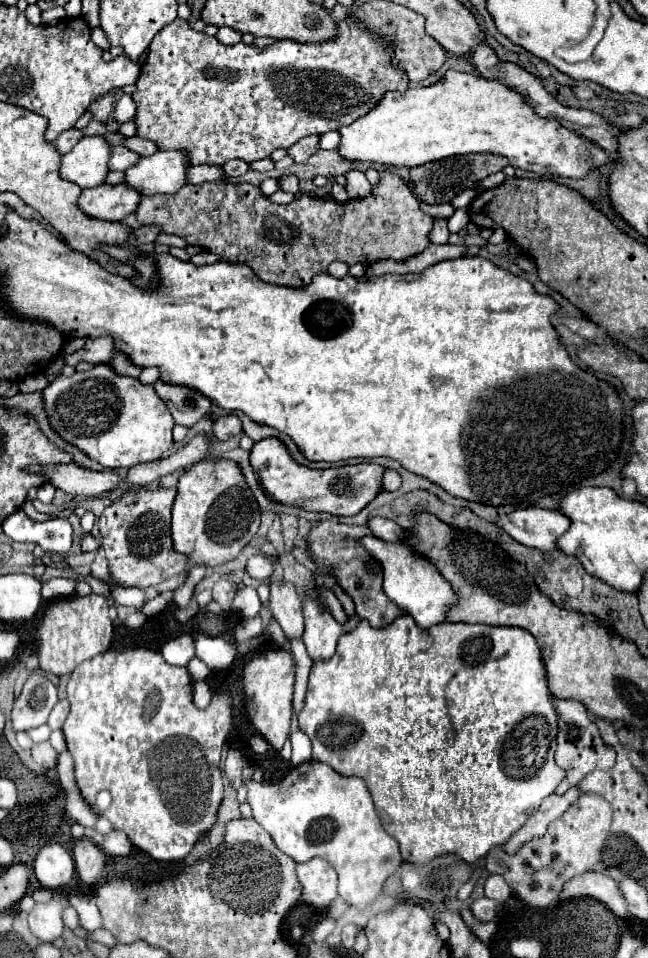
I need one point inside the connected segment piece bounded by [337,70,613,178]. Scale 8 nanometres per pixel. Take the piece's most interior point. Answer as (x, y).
(460, 114)

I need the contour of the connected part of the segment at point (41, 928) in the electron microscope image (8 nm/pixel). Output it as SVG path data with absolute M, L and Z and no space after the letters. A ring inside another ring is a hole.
M53 896L45 904L35 904L35 908L29 912L29 928L41 942L53 942L61 938L63 932L63 920L61 912L69 906L65 896Z

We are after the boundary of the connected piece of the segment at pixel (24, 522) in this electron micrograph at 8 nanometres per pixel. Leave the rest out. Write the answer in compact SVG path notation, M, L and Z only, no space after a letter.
M23 510L15 512L13 524L11 516L3 522L3 532L17 542L35 542L45 552L65 554L71 548L73 528L67 518L51 518L47 522L33 522Z

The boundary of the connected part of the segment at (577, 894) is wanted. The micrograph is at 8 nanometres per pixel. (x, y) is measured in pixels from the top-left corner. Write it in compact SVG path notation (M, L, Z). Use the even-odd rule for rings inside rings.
M585 872L581 876L571 878L565 884L563 892L559 894L559 900L581 898L581 896L591 896L603 902L605 906L609 906L609 910L613 910L621 918L629 916L627 904L619 892L619 886L607 872Z

